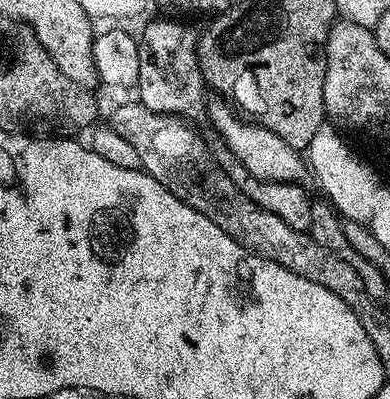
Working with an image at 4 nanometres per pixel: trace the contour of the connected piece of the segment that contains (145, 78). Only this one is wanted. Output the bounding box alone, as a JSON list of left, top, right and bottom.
[135,18,314,232]

